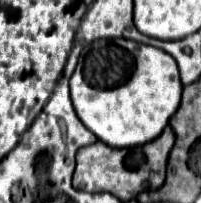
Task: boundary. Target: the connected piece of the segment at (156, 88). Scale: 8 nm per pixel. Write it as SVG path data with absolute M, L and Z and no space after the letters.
M126 38L86 44L70 76L70 98L82 124L112 148L128 148L154 140L178 110L182 82L176 60L154 46Z

